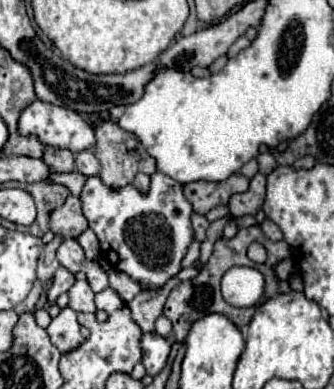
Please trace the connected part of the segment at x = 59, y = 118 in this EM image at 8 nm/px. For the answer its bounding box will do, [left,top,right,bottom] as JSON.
[18,99,94,153]

